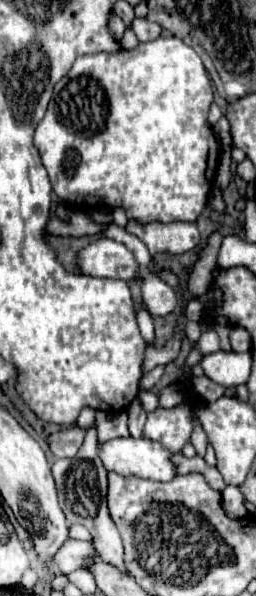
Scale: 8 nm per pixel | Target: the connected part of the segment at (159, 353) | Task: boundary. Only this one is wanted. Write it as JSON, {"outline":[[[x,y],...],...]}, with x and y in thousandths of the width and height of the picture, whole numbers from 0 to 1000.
{"outline":[[[699,557],[684,567],[668,567],[668,570],[645,577],[645,584],[605,584],[605,587],[582,584],[582,587],[566,591],[559,624],[574,628],[574,624],[590,624],[605,614],[621,614],[621,611],[660,611],[660,607],[676,607],[684,597],[691,597],[691,591],[699,591],[699,581],[707,581],[707,564],[715,564],[715,557]]]}

